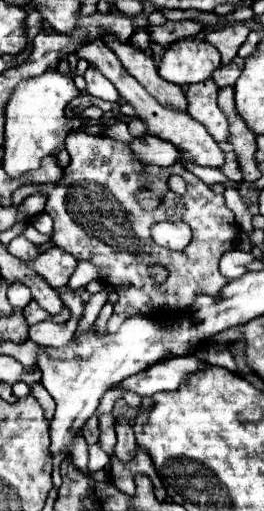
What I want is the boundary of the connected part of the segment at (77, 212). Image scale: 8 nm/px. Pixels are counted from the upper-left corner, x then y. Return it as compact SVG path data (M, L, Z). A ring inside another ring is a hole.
M70 130L70 134L66 136L66 150L68 154L72 156L70 160L70 172L66 172L64 176L64 186L68 186L68 192L72 192L72 212L68 212L68 208L64 206L66 202L66 188L62 186L62 180L54 182L54 184L30 184L30 186L24 186L24 190L20 190L18 194L18 204L28 198L30 194L46 194L46 214L50 214L50 218L54 220L54 224L60 224L62 216L72 216L72 220L68 220L68 224L60 224L60 226L54 226L54 234L52 234L52 242L70 252L76 260L88 260L92 264L98 266L98 270L102 272L102 280L110 280L110 286L116 288L118 292L118 302L114 304L114 314L112 318L108 320L108 334L116 334L116 330L124 324L124 320L140 314L140 316L148 316L148 318L160 318L166 316L170 310L188 310L194 300L200 296L200 294L206 294L206 296L220 296L220 290L230 282L228 278L224 278L218 270L218 260L224 252L228 250L234 250L236 248L236 242L238 242L238 236L240 236L240 228L236 226L236 220L234 220L234 214L226 208L224 204L224 196L222 194L216 194L208 184L204 184L200 178L196 178L194 174L186 172L182 168L180 162L168 166L166 170L158 168L158 166L146 166L142 164L136 156L132 156L132 150L128 144L120 142L120 140L114 140L110 136L90 136L86 134L84 130ZM146 172L150 176L164 176L164 184L162 184L162 202L156 210L144 210L140 208L140 204L136 202L136 192L138 192L138 176ZM170 174L180 174L186 178L188 182L188 192L186 196L178 196L178 194L172 194L166 186L166 180ZM158 222L186 222L190 228L192 228L192 242L186 246L186 250L182 252L172 252L172 250L166 250L162 246L158 246L152 236L150 236L150 228ZM152 266L164 266L168 270L168 276L166 276L166 282L158 284L152 276L150 276L150 268Z

